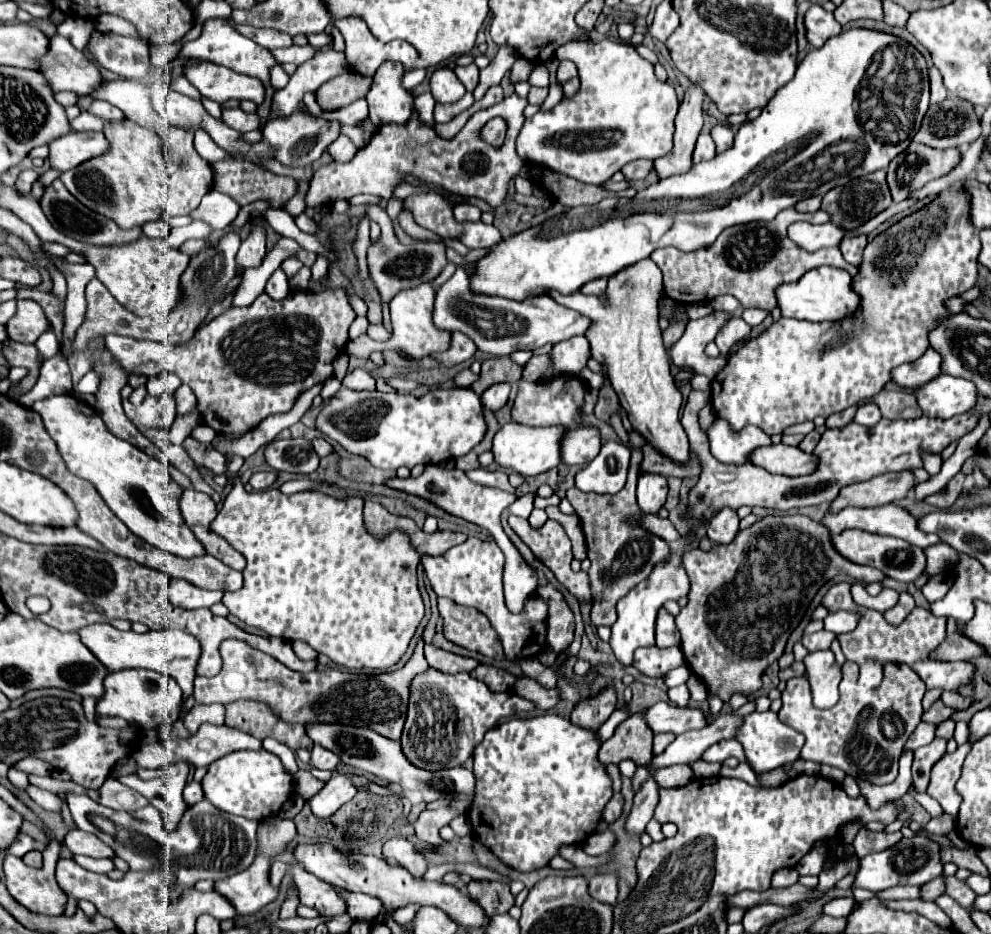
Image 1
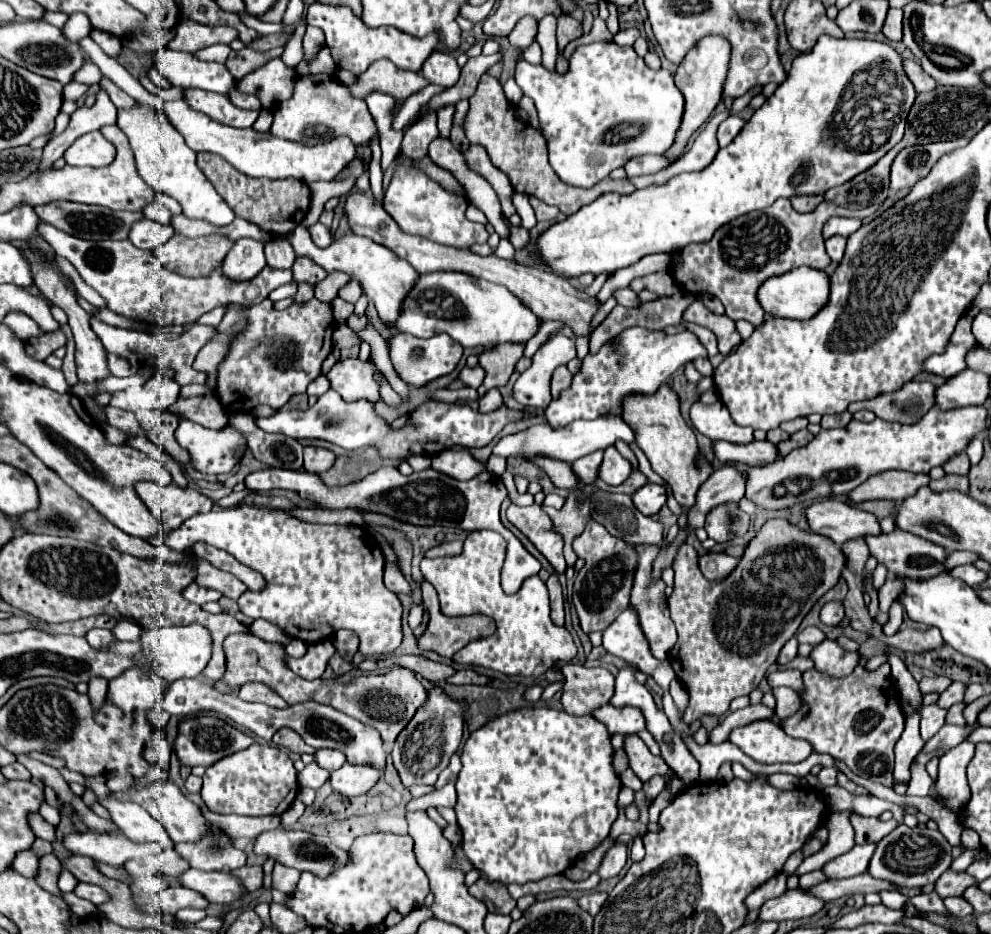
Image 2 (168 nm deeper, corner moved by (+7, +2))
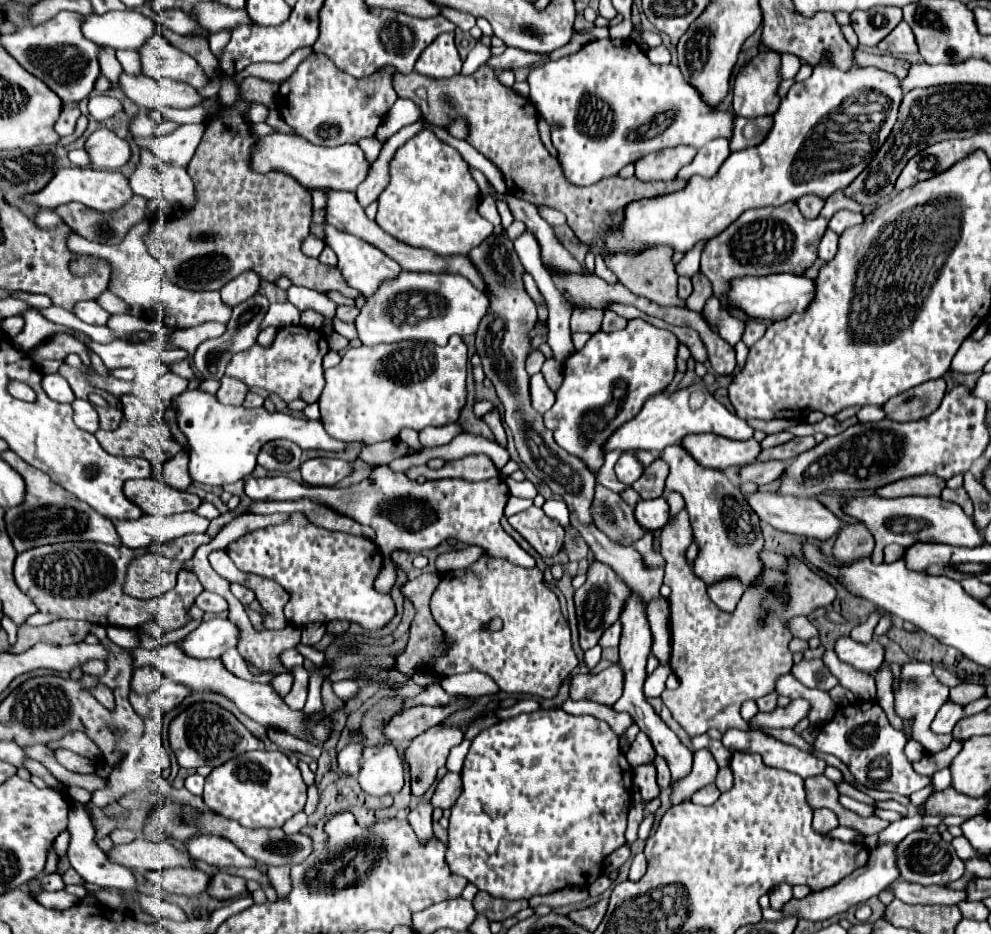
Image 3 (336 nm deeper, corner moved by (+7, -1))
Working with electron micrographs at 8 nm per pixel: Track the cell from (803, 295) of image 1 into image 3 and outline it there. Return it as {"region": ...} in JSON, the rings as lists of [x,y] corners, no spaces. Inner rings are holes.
{"region":[[[772,274],[772,276],[740,276],[734,278],[726,294],[726,302],[732,308],[742,310],[754,320],[782,320],[794,312],[806,310],[814,294],[814,280],[794,274]]]}

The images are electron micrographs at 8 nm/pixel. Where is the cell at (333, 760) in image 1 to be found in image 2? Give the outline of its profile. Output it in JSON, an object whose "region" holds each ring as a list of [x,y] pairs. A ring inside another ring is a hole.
{"region":[[[316,749],[314,761],[326,771],[334,771],[336,767],[342,767],[346,763],[344,753],[340,753],[336,749]]]}

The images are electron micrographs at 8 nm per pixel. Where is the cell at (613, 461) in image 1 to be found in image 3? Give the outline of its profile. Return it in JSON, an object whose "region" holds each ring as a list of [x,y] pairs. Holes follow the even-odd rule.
{"region":[[[628,450],[620,456],[620,460],[616,462],[616,476],[620,478],[620,482],[624,484],[634,484],[644,472],[642,462],[636,458],[634,450]]]}

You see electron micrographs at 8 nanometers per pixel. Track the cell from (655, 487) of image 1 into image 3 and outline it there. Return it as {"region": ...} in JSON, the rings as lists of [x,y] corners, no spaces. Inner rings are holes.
{"region":[[[664,498],[656,500],[640,500],[636,504],[636,522],[644,530],[660,530],[668,522],[668,502]]]}

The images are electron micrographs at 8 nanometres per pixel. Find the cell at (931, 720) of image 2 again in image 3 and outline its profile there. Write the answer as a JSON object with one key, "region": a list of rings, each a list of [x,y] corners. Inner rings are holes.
{"region":[[[946,700],[932,722],[932,730],[936,734],[950,734],[952,728],[956,726],[956,722],[960,722],[962,718],[964,718],[964,706]]]}

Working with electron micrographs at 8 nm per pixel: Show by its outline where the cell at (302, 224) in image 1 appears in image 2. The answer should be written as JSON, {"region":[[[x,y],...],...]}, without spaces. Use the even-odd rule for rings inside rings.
{"region":[[[314,223],[308,227],[308,233],[312,237],[312,241],[318,245],[318,247],[328,247],[332,243],[332,235],[328,231],[328,227],[324,227],[322,223]]]}

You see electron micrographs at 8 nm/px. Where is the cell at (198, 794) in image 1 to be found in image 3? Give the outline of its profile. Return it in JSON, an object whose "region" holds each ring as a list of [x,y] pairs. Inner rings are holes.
{"region":[[[190,774],[184,782],[184,786],[188,792],[196,794],[196,796],[202,796],[202,786],[204,786],[204,778],[200,774]]]}

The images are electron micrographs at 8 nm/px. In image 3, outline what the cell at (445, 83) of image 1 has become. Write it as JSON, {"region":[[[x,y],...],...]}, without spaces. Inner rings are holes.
{"region":[[[454,32],[440,34],[416,60],[416,72],[430,78],[452,78],[460,74],[462,60],[454,44]]]}

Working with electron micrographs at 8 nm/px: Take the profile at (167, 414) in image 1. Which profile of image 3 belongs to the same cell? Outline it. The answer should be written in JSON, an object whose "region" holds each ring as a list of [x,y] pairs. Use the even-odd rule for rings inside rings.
{"region":[[[164,372],[164,374],[158,378],[158,390],[160,390],[160,398],[162,398],[164,404],[168,404],[172,396],[182,394],[186,388],[188,388],[188,380],[180,378],[180,376],[174,374],[174,372]]]}

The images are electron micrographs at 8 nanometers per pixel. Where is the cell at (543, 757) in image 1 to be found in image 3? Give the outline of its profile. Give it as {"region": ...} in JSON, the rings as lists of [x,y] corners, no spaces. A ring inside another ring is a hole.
{"region":[[[536,710],[530,714],[520,714],[510,720],[500,720],[494,726],[482,730],[470,746],[470,752],[464,760],[462,768],[462,794],[458,796],[456,804],[452,806],[450,826],[448,826],[448,850],[446,850],[446,864],[448,868],[464,876],[472,882],[478,890],[488,892],[492,898],[502,900],[530,900],[532,896],[544,896],[566,886],[588,886],[604,872],[604,860],[614,850],[626,844],[626,816],[632,802],[632,766],[624,758],[618,736],[606,722],[600,722],[592,716],[570,716],[564,710]]]}

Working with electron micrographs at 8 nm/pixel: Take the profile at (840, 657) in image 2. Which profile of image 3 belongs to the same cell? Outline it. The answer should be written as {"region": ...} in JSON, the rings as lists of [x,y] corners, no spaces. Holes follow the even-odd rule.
{"region":[[[840,638],[834,650],[842,662],[848,662],[864,672],[876,672],[884,662],[884,654],[886,654],[884,646],[878,644],[876,640],[868,644],[860,644],[852,638]]]}

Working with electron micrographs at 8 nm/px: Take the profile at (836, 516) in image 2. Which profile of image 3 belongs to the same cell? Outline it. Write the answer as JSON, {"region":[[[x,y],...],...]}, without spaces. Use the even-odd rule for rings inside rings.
{"region":[[[756,490],[754,494],[748,494],[746,500],[752,506],[752,510],[760,516],[760,520],[764,520],[766,524],[770,524],[772,528],[780,532],[800,534],[800,536],[816,538],[816,540],[828,540],[842,528],[842,522],[816,498],[798,498],[798,496],[784,496],[778,492]]]}

